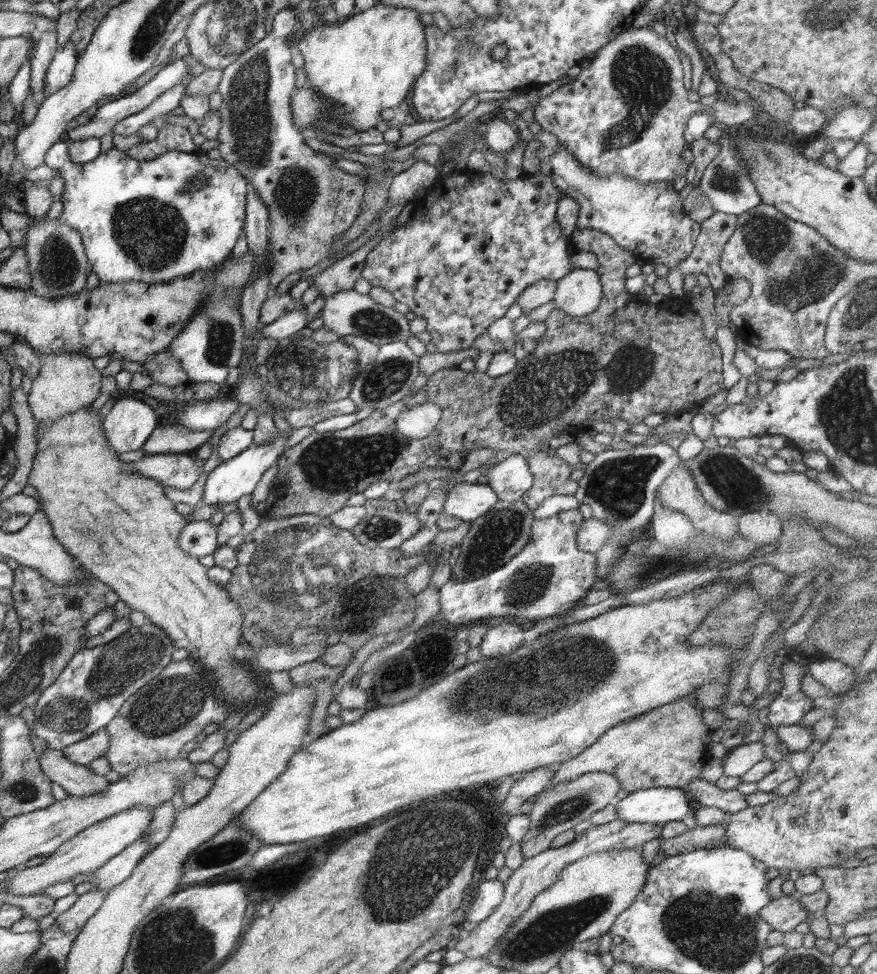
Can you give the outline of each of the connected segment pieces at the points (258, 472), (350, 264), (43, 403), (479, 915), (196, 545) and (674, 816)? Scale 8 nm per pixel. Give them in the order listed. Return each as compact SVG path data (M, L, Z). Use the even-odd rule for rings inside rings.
M278 434L278 437L276 437L272 443L258 446L252 444L248 446L246 451L238 454L235 458L223 461L217 468L214 468L212 472L208 473L206 486L204 486L203 499L200 503L204 502L206 505L237 503L238 499L250 495L260 482L262 474L284 453L284 445L288 439L289 437Z
M379 237L379 240L369 241L365 245L362 245L356 251L346 255L340 261L326 267L324 270L316 273L316 277L312 285L317 286L319 291L324 297L330 296L331 294L340 292L341 290L352 290L356 286L356 280L361 277L362 269L364 268L364 259L366 255L380 242L383 240L383 237Z
M65 352L64 354L40 354L43 368L32 381L28 393L28 404L38 427L54 425L63 416L75 413L94 402L100 394L100 370L94 368L90 355L83 352Z
M497 878L493 880L485 879L484 882L480 882L478 897L473 900L466 925L476 926L486 920L500 906L504 893L504 885Z
M207 520L188 522L178 537L179 547L194 558L213 554L219 547L217 526Z
M656 787L636 790L636 792L628 793L625 798L616 800L618 819L622 819L624 822L660 825L666 825L672 820L680 820L689 829L692 829L697 826L697 820L695 810L688 805L689 799L684 789L679 788Z

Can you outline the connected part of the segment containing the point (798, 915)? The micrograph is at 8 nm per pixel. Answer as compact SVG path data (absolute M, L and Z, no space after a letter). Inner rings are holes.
M790 895L773 899L760 910L760 918L768 922L772 930L782 933L793 932L799 924L808 923L810 916L798 899Z

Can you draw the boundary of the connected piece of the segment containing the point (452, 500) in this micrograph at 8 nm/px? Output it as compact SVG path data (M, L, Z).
M462 482L452 484L451 492L446 495L442 511L468 522L480 518L488 510L494 508L498 502L498 496L490 486Z

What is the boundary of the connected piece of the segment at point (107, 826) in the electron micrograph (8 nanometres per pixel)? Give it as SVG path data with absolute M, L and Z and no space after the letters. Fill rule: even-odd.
M136 805L123 810L122 813L105 818L103 821L82 830L70 841L66 841L40 865L19 867L19 871L12 877L10 885L5 886L4 881L2 882L3 887L14 896L34 896L41 894L44 889L47 889L47 886L72 880L76 874L94 874L95 870L106 865L113 857L122 853L127 846L134 845L145 834L152 817L153 809Z

